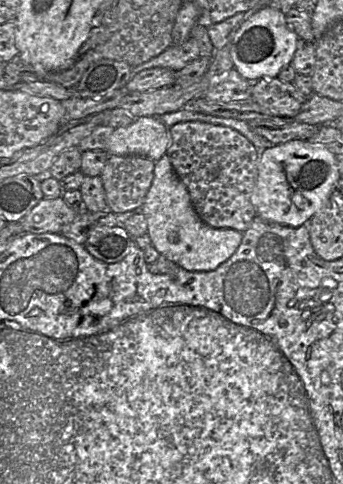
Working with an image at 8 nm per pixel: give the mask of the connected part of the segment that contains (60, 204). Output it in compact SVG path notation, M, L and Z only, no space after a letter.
M62 197L43 198L20 223L26 233L60 233L62 228L71 223L77 214Z

